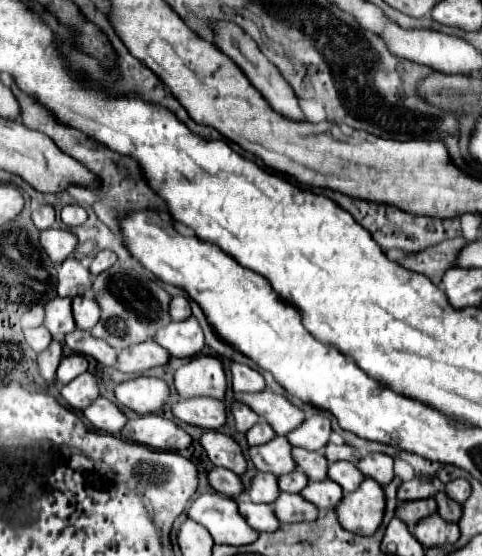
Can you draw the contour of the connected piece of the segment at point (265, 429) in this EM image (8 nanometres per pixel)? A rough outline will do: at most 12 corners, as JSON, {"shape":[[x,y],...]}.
{"shape":[[259,421],[245,433],[251,445],[267,443],[275,431],[267,421]]}

